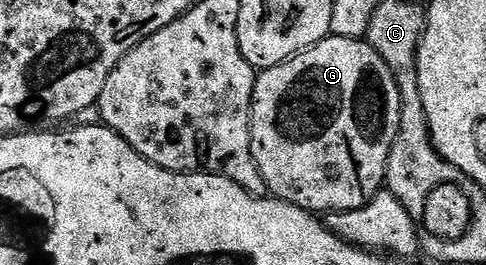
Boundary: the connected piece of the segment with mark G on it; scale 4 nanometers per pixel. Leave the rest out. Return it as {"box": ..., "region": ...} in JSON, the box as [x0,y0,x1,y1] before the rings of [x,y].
{"box":[252,35,400,214],"region":[[[329,35],[322,42],[304,52],[292,57],[292,59],[273,68],[265,68],[256,77],[254,86],[254,98],[252,99],[252,153],[254,162],[266,182],[269,193],[275,199],[285,200],[291,204],[297,204],[299,208],[305,208],[313,214],[331,214],[333,212],[349,212],[364,208],[385,187],[386,166],[390,158],[390,150],[394,146],[394,138],[398,134],[398,122],[400,121],[400,95],[398,94],[398,82],[394,82],[394,74],[390,74],[390,66],[382,62],[382,54],[370,46],[364,38],[342,38]]]}

